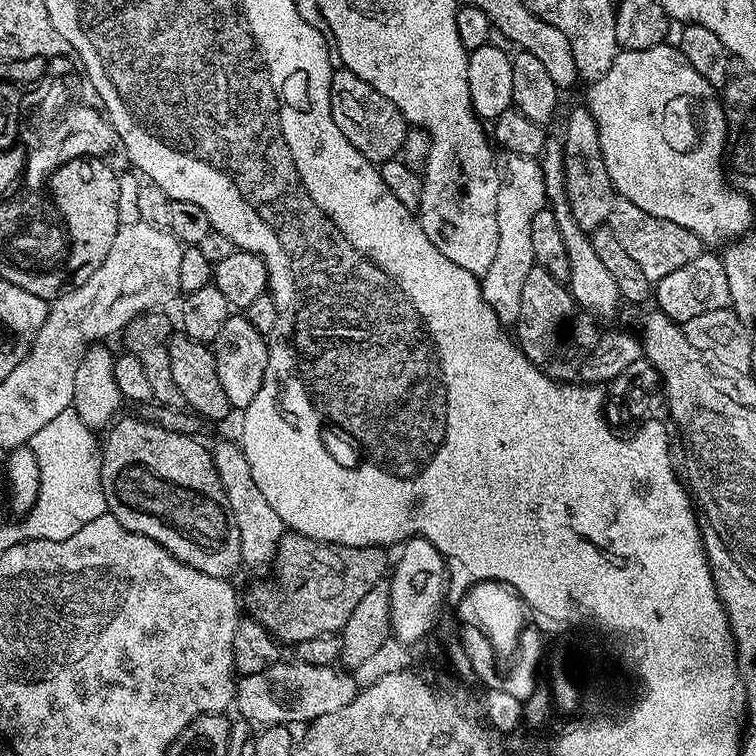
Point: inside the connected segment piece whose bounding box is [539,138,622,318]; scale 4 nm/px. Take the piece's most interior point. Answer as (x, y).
(590, 284)

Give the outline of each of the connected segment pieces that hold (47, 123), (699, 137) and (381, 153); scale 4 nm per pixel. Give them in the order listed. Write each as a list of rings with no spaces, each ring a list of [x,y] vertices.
[[[68,58],[49,59],[43,79],[22,101],[22,129],[19,141],[24,153],[24,169],[27,182],[36,186],[44,180],[43,173],[60,168],[66,162],[76,159],[104,158],[108,156],[108,146],[115,131],[107,117],[97,108],[82,102],[82,92],[78,86],[78,70]]]
[[[665,42],[654,46],[650,50],[634,50],[633,52],[626,52],[623,50],[617,51],[614,62],[610,66],[610,70],[606,70],[606,74],[602,74],[602,78],[591,81],[587,85],[588,88],[588,100],[586,100],[586,106],[594,114],[594,122],[598,126],[598,142],[602,142],[602,158],[606,162],[606,174],[610,174],[610,182],[613,188],[616,189],[617,197],[634,202],[634,206],[638,206],[642,210],[646,210],[646,214],[654,214],[654,218],[666,218],[666,222],[678,222],[678,226],[686,226],[686,230],[693,232],[695,236],[700,240],[701,245],[704,246],[716,246],[712,244],[722,244],[721,246],[727,245],[729,242],[742,237],[749,231],[748,228],[752,224],[752,212],[754,212],[754,206],[744,197],[738,189],[731,187],[726,179],[726,173],[724,170],[724,140],[728,136],[728,127],[724,121],[724,106],[721,97],[718,95],[717,89],[713,88],[710,82],[706,82],[706,78],[702,78],[702,74],[698,74],[698,70],[694,70],[694,66],[690,66],[690,62],[686,62],[686,58],[680,52],[679,47],[673,46],[671,43]]]
[[[340,66],[333,71],[330,82],[330,110],[334,122],[338,122],[338,130],[346,134],[346,142],[354,146],[367,160],[379,166],[387,160],[395,160],[399,157],[402,138],[406,138],[409,130],[409,123],[390,102],[390,98],[382,98],[370,82],[362,82],[358,74],[350,69]]]

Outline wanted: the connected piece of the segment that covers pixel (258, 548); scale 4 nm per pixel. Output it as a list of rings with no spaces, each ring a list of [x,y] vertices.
[[[239,443],[220,444],[211,449],[212,461],[218,470],[218,478],[230,502],[230,508],[236,519],[240,534],[243,567],[267,569],[276,558],[276,544],[285,534],[284,523],[278,514],[274,514],[274,506],[266,502],[262,490],[258,490],[258,482],[254,482],[254,474],[250,474],[250,462],[246,462],[246,454]]]

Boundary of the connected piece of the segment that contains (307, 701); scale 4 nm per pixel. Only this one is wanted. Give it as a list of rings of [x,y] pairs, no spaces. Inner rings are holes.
[[[281,662],[270,666],[270,670],[261,670],[259,674],[240,676],[236,682],[234,708],[252,726],[304,726],[322,718],[322,714],[334,714],[334,710],[342,710],[342,706],[354,702],[357,691],[353,673],[343,667]]]

